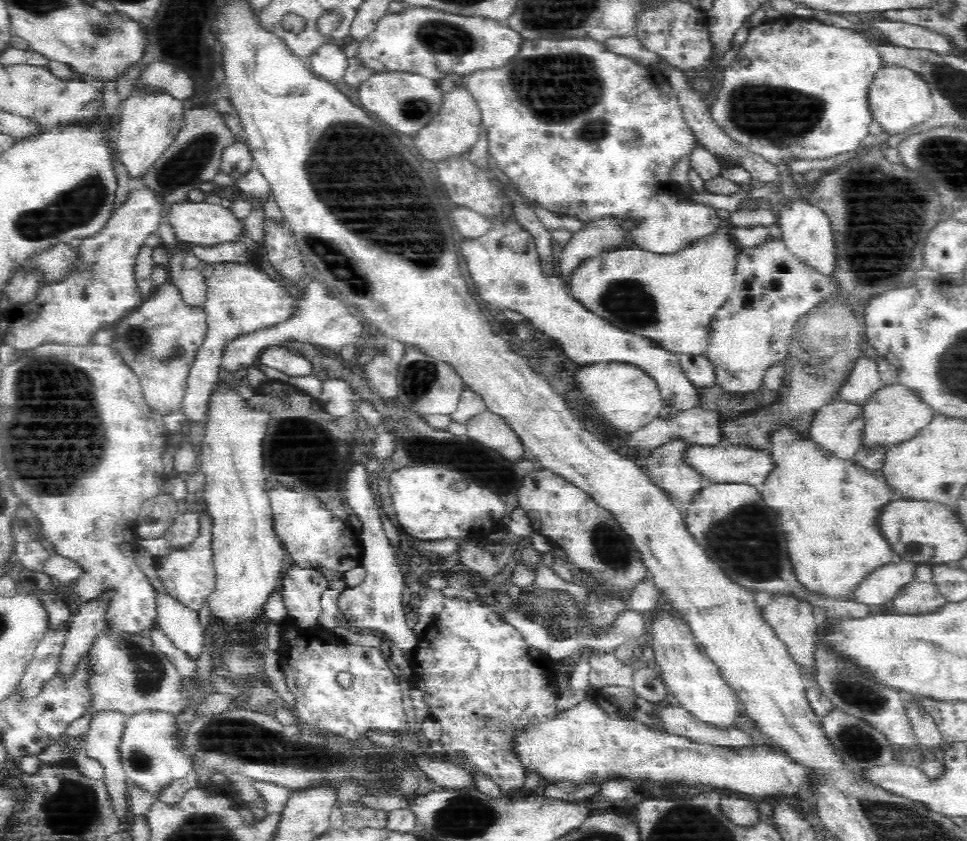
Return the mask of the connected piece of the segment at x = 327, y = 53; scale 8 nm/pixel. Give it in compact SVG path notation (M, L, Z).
M339 43L324 44L314 56L308 59L310 69L319 78L326 78L327 81L338 80L346 74L350 64L344 47Z

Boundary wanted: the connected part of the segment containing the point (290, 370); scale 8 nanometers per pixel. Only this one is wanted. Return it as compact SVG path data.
M270 347L262 351L257 364L289 377L309 376L313 370L308 361L284 347Z

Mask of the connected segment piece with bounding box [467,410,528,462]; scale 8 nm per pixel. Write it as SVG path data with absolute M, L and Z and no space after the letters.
M486 410L468 421L467 426L471 439L508 456L510 462L520 462L522 456L528 456L521 439L501 416Z

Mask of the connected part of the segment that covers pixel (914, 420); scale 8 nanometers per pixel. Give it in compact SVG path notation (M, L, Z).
M885 384L865 403L864 419L866 419L865 445L898 445L911 440L918 431L926 428L937 415L936 410L920 396L920 393L908 385Z

